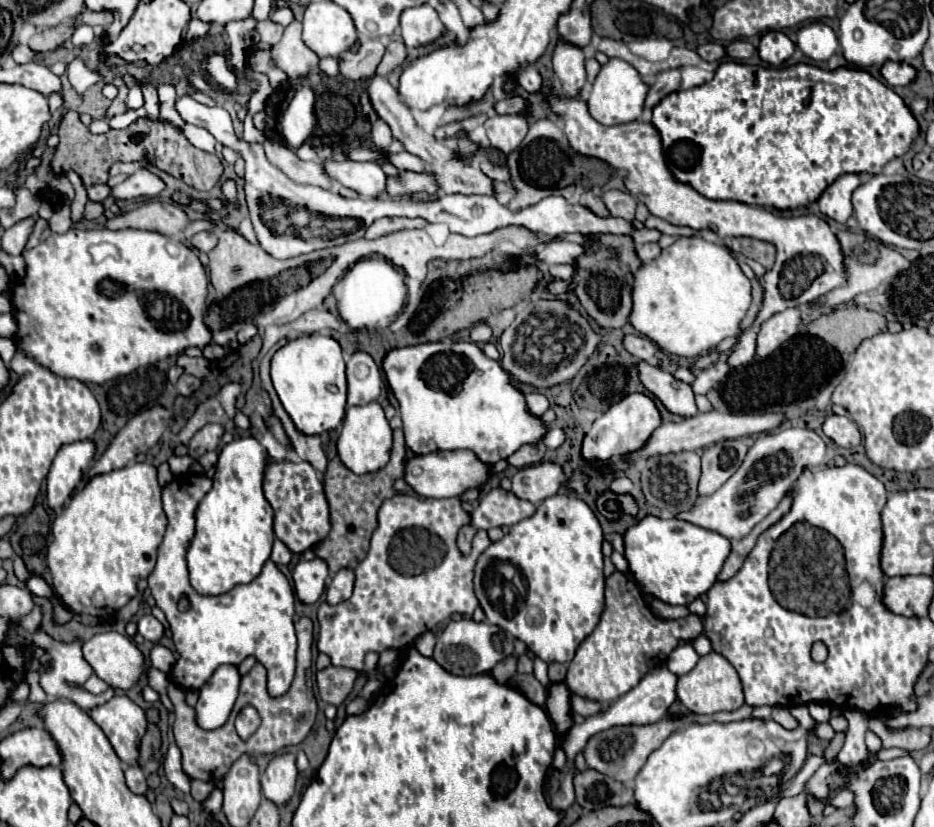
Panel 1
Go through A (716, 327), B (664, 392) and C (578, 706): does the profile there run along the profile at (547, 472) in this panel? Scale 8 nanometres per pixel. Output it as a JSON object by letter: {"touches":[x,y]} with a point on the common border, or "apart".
{"A":"apart","B":"apart","C":"apart"}

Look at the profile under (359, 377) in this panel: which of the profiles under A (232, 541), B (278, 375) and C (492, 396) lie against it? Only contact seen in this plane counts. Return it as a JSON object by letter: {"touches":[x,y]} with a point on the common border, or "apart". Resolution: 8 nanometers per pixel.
{"A":"apart","B":{"touches":[346,381]},"C":{"touches":[383,376]}}

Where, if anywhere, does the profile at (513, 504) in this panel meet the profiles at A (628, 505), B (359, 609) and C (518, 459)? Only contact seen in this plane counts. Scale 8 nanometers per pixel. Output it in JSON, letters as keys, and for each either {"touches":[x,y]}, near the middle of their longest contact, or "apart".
{"A":"apart","B":{"touches":[472,538]},"C":"apart"}

